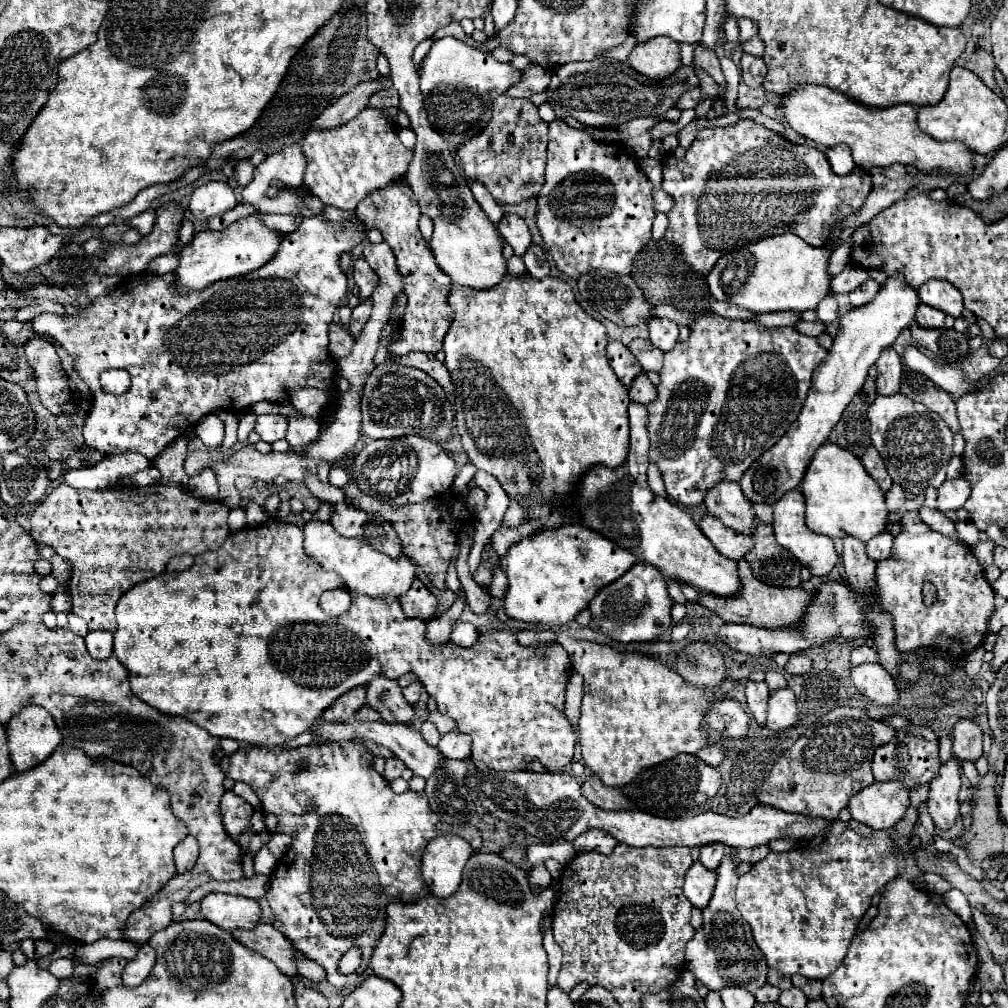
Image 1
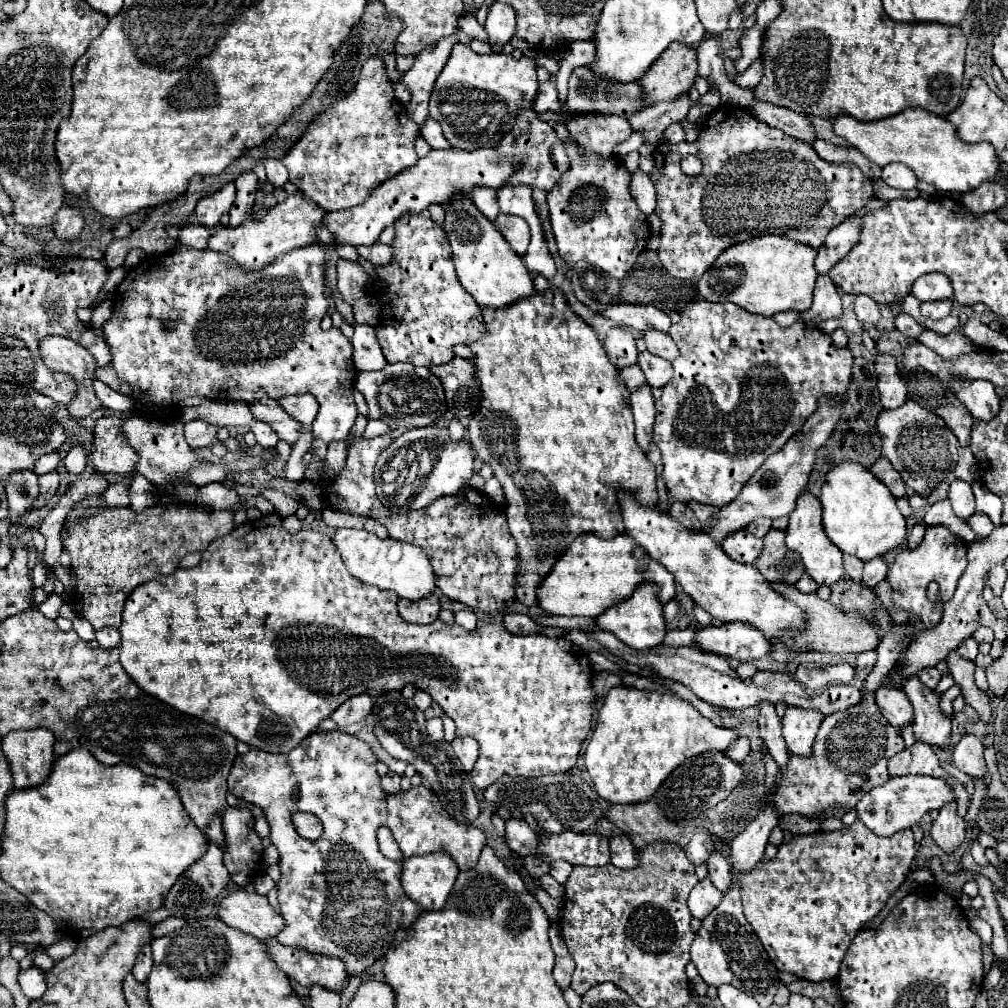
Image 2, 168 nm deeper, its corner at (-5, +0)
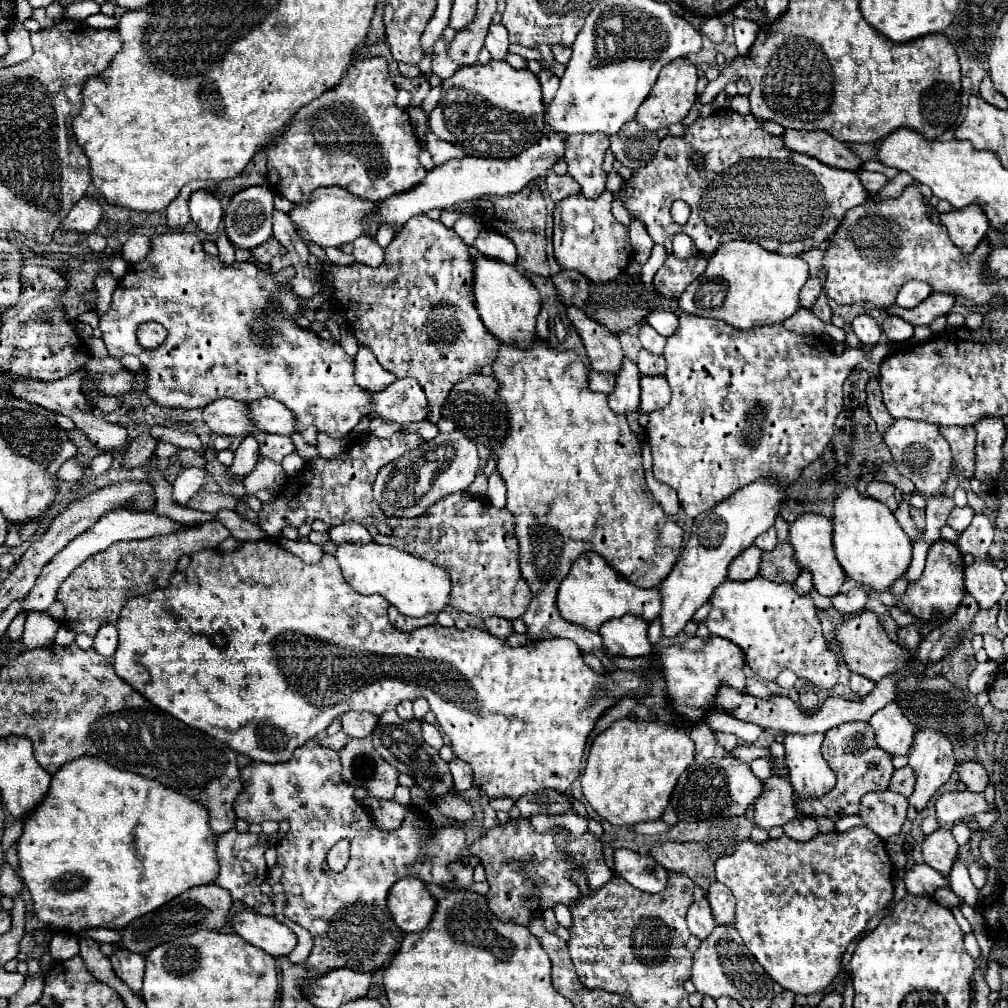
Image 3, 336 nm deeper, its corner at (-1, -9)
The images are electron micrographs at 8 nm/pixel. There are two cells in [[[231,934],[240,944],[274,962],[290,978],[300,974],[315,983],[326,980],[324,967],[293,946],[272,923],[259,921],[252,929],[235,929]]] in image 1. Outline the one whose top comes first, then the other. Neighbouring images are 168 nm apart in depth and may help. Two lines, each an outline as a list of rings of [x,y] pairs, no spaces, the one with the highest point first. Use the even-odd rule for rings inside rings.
[[[259,921],[252,929],[235,929],[231,934],[240,944],[274,962],[284,975],[290,978],[299,975],[293,959],[293,944],[274,924]]]
[[[293,946],[293,959],[295,959],[298,974],[300,974],[301,977],[305,977],[315,983],[326,980],[324,967],[316,963],[316,960],[309,959],[309,957],[296,946]]]

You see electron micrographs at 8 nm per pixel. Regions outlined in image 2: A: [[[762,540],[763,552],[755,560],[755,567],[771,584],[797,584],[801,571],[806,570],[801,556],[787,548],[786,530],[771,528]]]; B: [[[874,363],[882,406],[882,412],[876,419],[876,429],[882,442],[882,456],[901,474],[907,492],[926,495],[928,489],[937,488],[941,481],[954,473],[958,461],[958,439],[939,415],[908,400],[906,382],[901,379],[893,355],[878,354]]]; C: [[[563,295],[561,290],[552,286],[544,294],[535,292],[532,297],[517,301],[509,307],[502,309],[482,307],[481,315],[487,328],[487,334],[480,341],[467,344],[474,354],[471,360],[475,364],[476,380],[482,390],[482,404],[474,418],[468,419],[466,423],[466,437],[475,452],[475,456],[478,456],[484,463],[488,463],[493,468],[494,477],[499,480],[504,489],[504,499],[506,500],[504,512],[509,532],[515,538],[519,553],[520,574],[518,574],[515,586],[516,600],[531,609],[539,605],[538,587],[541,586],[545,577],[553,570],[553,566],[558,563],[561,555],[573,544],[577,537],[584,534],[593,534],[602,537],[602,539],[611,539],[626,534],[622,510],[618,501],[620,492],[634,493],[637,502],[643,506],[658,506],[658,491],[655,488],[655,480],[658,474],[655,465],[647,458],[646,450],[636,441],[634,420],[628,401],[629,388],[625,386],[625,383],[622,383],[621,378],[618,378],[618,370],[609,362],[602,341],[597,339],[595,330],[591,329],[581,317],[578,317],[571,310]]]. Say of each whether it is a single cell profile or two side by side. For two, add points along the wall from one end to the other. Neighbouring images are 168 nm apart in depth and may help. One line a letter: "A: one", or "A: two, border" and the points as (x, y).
A: one
B: two, border (907, 400), (896, 408), (882, 410)
C: one

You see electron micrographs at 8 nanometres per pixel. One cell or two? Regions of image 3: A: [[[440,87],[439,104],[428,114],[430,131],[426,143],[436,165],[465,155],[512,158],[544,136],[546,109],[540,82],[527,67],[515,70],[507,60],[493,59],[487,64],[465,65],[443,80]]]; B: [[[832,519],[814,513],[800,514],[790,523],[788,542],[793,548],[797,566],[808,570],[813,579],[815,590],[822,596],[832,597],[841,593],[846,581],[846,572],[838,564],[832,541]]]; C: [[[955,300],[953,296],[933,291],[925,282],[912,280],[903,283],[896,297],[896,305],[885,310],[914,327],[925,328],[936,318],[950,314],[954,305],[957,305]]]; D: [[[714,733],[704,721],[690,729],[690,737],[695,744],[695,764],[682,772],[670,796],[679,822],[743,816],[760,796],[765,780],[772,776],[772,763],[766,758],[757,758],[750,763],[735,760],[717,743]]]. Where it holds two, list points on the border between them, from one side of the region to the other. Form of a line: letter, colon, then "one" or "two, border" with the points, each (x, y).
A: two, border (430, 131), (441, 139), (456, 145), (466, 154)
B: one
C: two, border (933, 292), (913, 307), (895, 306)
D: two, border (750, 763), (750, 770), (764, 782)

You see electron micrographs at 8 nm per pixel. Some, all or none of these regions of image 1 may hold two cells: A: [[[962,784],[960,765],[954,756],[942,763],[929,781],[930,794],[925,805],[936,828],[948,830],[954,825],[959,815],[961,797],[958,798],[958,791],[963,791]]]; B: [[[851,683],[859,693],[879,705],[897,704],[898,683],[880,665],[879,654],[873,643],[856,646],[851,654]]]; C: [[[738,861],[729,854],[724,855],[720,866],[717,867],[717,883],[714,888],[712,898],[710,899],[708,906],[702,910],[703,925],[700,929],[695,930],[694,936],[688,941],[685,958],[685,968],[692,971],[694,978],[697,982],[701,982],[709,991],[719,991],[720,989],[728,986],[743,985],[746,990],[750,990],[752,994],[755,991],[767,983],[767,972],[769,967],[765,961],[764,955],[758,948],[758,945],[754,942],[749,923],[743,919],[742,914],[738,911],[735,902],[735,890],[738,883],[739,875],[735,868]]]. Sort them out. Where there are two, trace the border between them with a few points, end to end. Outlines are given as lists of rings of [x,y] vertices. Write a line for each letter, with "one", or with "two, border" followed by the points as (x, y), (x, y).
A: one
B: two, border (878, 662), (861, 662), (851, 666)
C: one

